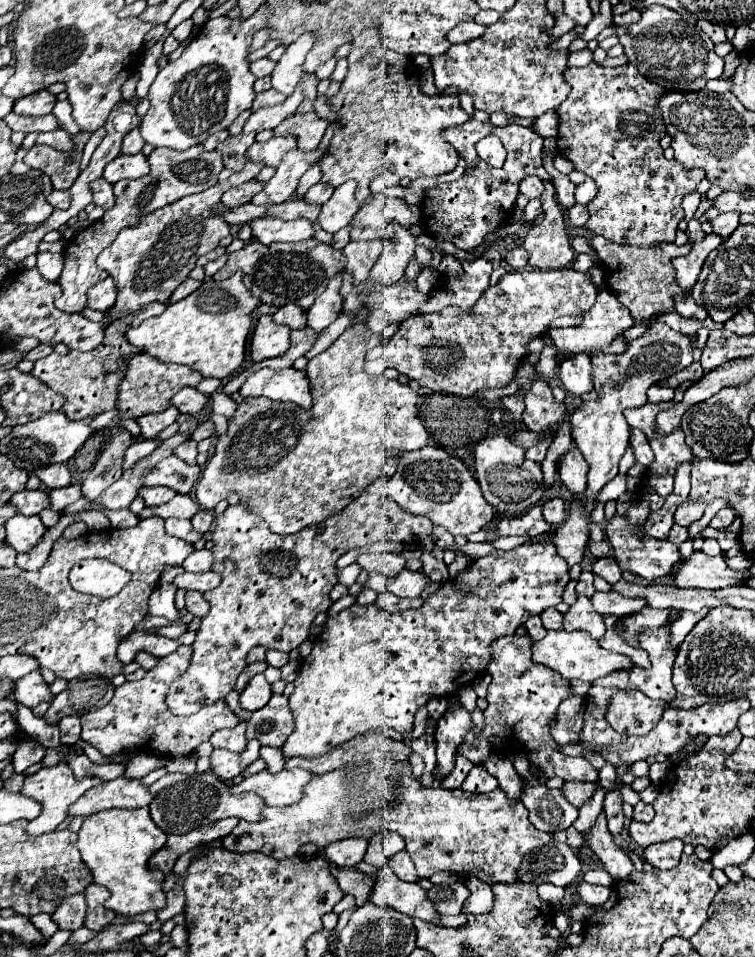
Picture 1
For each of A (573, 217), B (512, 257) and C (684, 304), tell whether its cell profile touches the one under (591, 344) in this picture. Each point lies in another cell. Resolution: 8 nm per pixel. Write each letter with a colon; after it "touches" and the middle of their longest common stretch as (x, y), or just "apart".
A: apart
B: apart
C: apart

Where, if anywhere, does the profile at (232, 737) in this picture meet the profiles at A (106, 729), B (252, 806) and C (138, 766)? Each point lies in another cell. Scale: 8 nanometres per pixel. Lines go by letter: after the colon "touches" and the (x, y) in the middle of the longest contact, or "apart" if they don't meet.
A: touches (224, 728)
B: apart
C: apart

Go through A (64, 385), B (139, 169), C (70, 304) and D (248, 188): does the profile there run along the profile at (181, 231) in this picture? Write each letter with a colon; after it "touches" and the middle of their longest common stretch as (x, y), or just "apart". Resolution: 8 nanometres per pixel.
A: touches (140, 307)
B: apart
C: touches (140, 223)
D: touches (235, 186)

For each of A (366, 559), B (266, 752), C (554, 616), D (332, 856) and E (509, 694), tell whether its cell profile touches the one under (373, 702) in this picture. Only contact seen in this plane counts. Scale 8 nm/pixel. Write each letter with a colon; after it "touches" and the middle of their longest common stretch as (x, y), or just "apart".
A: apart
B: touches (282, 753)
C: touches (546, 608)
D: apart
E: touches (490, 647)

